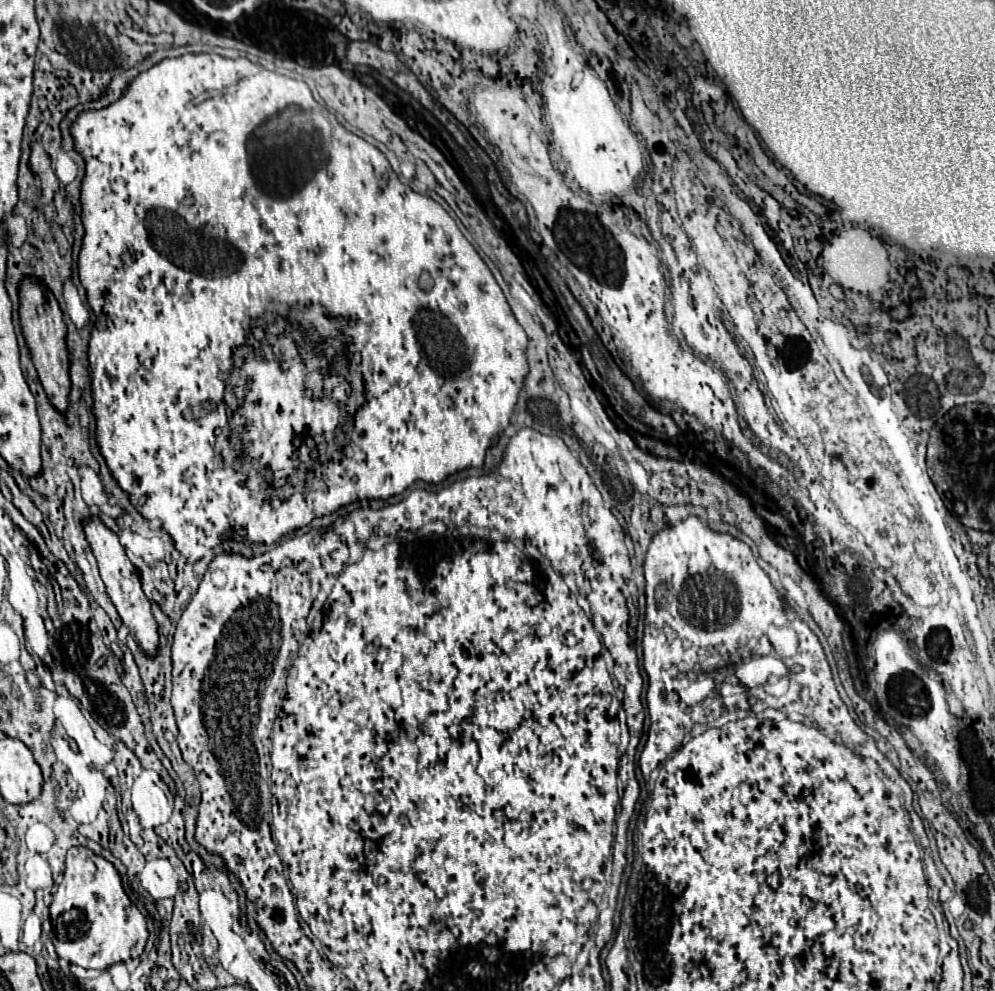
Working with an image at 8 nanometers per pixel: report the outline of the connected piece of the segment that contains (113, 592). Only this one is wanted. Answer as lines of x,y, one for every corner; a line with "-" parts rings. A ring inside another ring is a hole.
88,517
84,523
84,535
92,547
92,553
98,561
98,569
100,569
100,575
102,575
102,581
106,585
106,593
110,595
114,607
118,609
124,625
128,625
128,629
134,633
138,645
150,655
154,657
156,655
156,647
158,647
158,629
156,629
156,621
152,617
152,611
150,611
150,603
140,587
140,577
138,577
138,569
130,563
130,559
126,557
124,553
124,547
120,545
118,541
118,535
112,533
102,521
100,517

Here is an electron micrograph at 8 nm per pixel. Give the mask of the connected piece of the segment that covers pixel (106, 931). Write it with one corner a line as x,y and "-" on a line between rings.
86,847
68,851
64,879
50,905
50,919
58,939
58,955
84,969
104,971
112,963
138,959
148,941
146,919
124,893
118,871

